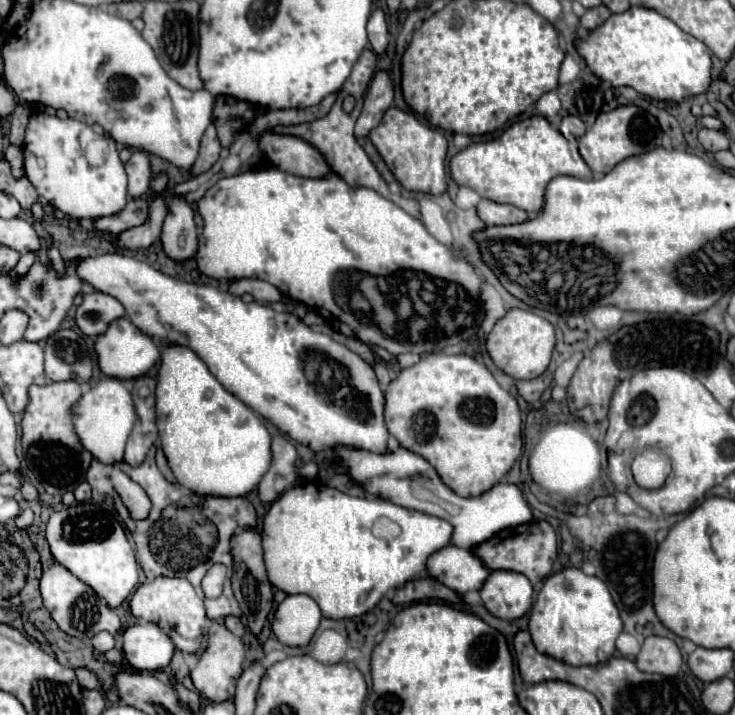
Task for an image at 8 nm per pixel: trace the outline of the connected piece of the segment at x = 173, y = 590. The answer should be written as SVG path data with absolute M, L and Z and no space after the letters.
M162 575L152 581L142 583L130 599L130 609L138 621L152 621L164 629L170 629L174 625L176 629L172 633L172 639L178 649L188 651L188 653L194 653L200 649L202 637L204 637L204 627L206 627L204 601L196 595L196 591L188 579Z

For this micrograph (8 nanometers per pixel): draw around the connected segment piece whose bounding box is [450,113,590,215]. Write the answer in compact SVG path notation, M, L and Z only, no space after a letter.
M537 113L531 116L530 119L524 119L523 121L518 121L518 123L514 123L514 125L510 125L510 127L508 127L508 129L506 129L506 131L504 131L504 133L502 133L500 137L496 137L496 139L492 139L492 141L482 141L482 143L472 143L472 145L468 145L466 149L462 149L460 153L456 153L456 155L454 155L452 159L450 159L450 175L452 175L452 179L454 179L454 181L456 181L458 185L464 185L464 187L470 187L470 189L474 189L474 191L476 191L476 193L478 193L480 197L484 197L484 199L490 199L490 201L496 201L496 203L510 203L510 205L514 205L514 207L518 207L518 209L524 209L524 211L526 211L528 215L538 215L538 213L540 213L540 209L542 209L542 205L544 205L544 201L542 201L542 199L544 199L544 189L546 189L546 183L548 183L548 181L550 181L552 177L556 177L556 175L570 175L570 176L579 177L583 179L590 178L588 173L589 167L585 163L585 161L582 159L579 153L577 140L576 140L576 147L572 149L572 145L570 145L570 141L568 141L567 139L564 139L564 135L560 133L560 123L562 123L562 119L564 119L564 117L558 118L558 115L554 115L554 117L542 117L540 113Z

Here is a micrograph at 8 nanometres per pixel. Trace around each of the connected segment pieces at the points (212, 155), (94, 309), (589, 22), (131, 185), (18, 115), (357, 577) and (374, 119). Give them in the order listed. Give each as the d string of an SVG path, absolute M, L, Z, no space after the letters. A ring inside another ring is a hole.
M210 123L208 129L206 129L206 133L204 133L204 137L202 137L200 153L198 153L198 157L196 157L196 161L194 161L192 169L190 169L190 175L194 177L194 175L200 175L200 173L208 171L208 169L216 163L216 159L218 159L218 155L220 155L220 149L222 149L222 147L220 147L218 135L216 135L216 129L214 129L214 125Z
M94 291L90 295L84 295L82 305L76 309L76 325L80 327L82 333L96 337L106 331L110 321L122 315L124 315L124 307L118 299Z
M604 5L594 7L594 9L588 9L586 15L580 19L580 27L586 29L586 31L594 31L594 29L600 27L608 17L610 17L610 11L608 11Z
M134 151L130 161L126 163L126 175L128 175L128 193L132 197L146 195L150 189L150 179L152 179L148 153Z
M18 105L18 109L12 113L10 117L10 145L16 145L16 147L22 147L22 141L24 141L24 129L26 129L26 123L30 119L30 109L28 107L22 107Z
M302 483L284 491L272 503L262 525L264 561L270 583L288 595L310 595L320 605L322 615L328 619L364 615L382 599L388 589L400 587L414 577L422 577L428 555L446 547L450 543L450 535L452 525L440 517L410 511L378 497L350 497L336 489L324 487L322 483ZM378 517L388 517L396 525L402 525L402 535L394 537L392 541L374 537L372 525Z
M378 71L372 79L372 85L364 99L364 109L356 121L356 135L368 135L372 127L382 121L384 111L394 101L394 83L388 71Z

